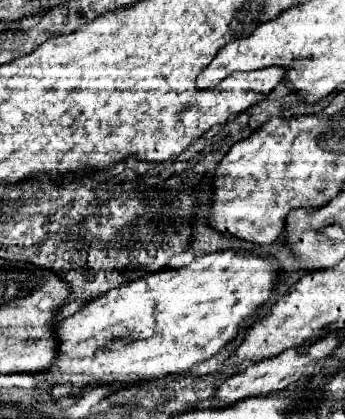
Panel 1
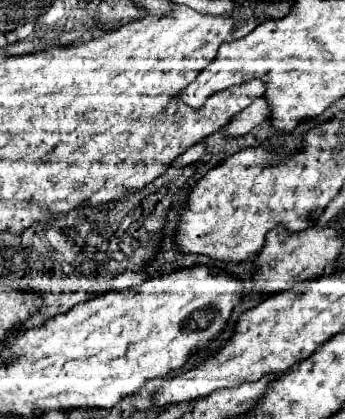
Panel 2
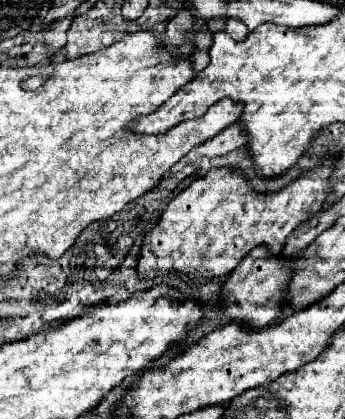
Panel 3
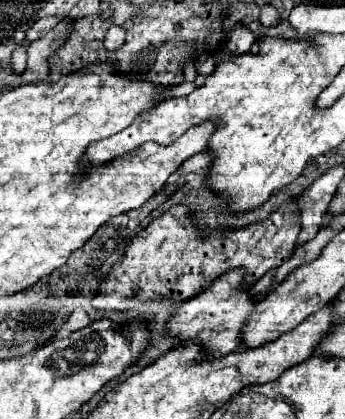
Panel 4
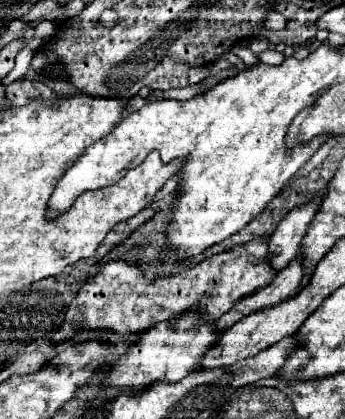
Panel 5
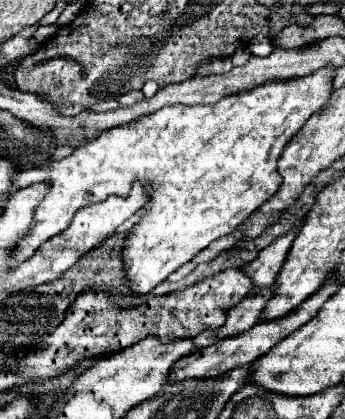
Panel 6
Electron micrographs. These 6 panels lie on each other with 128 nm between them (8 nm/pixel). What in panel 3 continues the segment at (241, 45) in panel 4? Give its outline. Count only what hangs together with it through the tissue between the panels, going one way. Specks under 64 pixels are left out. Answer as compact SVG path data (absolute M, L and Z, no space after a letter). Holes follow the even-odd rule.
M228 20L226 22L226 32L236 40L236 42L242 42L246 36L248 36L248 28L246 24L234 24L236 20Z

